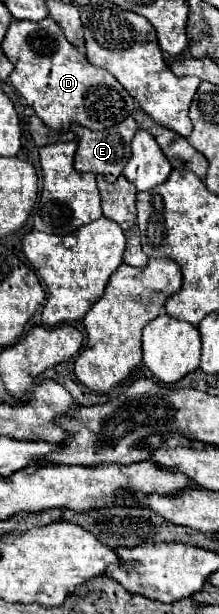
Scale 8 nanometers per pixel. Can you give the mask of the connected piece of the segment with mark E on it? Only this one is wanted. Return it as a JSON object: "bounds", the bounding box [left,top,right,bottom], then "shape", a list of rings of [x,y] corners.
{"bounds":[73,117,137,183],"shape":[[[127,117],[123,123],[113,125],[111,129],[103,129],[103,131],[91,131],[85,129],[81,125],[73,125],[73,131],[79,137],[79,147],[75,153],[75,169],[77,171],[89,171],[95,175],[103,175],[109,183],[117,181],[117,177],[121,175],[121,171],[125,169],[129,155],[131,155],[131,139],[137,133],[137,123],[133,117]]]}

